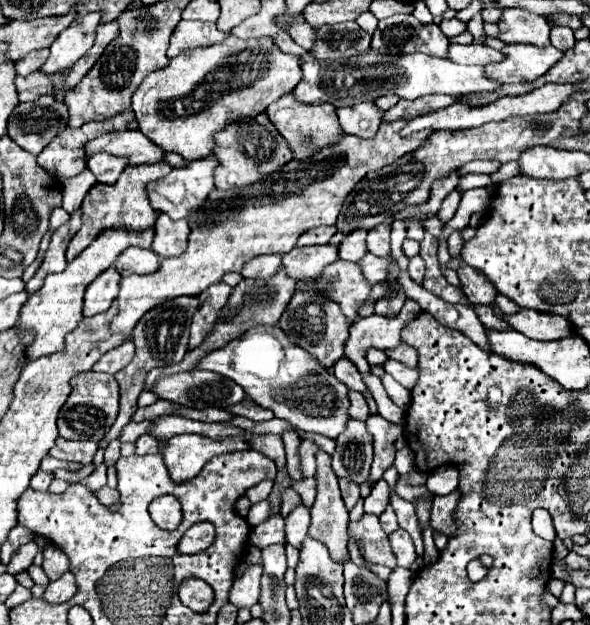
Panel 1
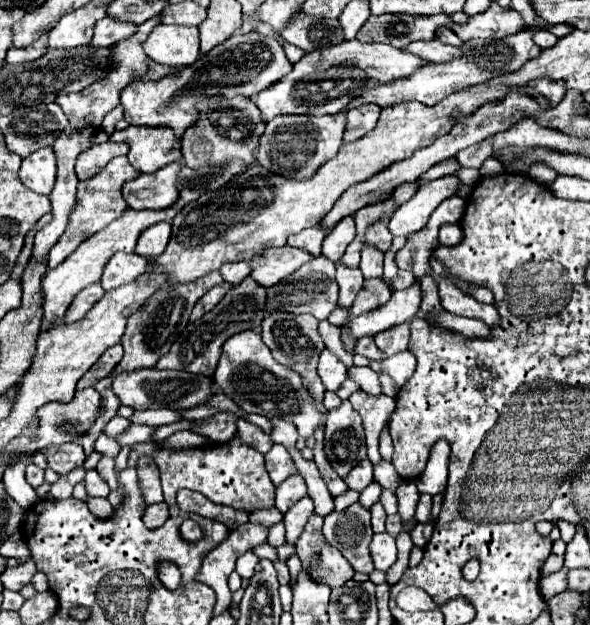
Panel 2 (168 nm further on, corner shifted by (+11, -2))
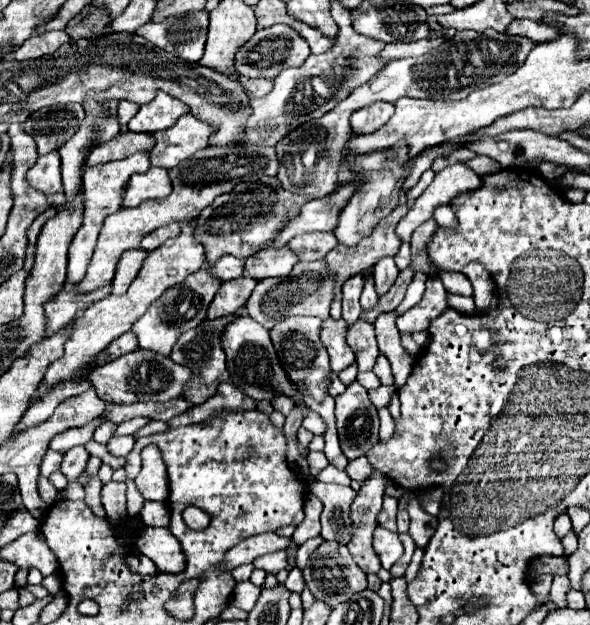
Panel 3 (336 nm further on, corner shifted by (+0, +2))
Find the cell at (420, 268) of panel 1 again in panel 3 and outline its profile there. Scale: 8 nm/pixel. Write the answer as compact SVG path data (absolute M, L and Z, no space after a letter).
M406 268L406 270L399 272L396 282L392 284L392 288L390 288L382 298L380 298L378 308L376 308L376 310L372 310L372 312L362 312L362 318L364 318L364 320L374 322L378 314L394 310L394 308L402 302L402 298L404 298L406 294L408 284L412 282L412 276L414 276L414 270L412 270L412 268Z

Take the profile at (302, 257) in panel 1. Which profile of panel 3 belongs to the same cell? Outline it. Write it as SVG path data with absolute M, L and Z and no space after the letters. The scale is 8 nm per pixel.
M268 246L268 248L252 254L244 262L246 262L246 274L252 276L254 280L286 278L290 274L290 270L294 268L294 264L298 262L298 256L288 246L284 246L284 248Z

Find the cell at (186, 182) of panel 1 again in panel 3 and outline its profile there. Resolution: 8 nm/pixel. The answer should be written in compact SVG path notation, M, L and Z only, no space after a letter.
M150 168L144 174L132 176L126 188L124 206L134 208L146 200L164 200L172 192L166 168Z

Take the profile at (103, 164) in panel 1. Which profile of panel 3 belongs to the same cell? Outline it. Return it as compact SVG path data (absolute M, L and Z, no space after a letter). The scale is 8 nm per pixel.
M136 132L118 134L110 142L98 144L90 152L90 156L86 160L86 166L98 166L98 164L122 160L122 158L126 158L130 154L136 154L136 152L146 152L146 150L152 148L152 142L154 142L154 138L150 134L136 134Z

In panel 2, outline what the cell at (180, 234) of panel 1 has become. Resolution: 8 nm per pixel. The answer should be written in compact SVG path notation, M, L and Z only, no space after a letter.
M159 222L159 224L141 232L135 252L143 258L157 258L165 252L169 236L171 236L171 224L169 222Z

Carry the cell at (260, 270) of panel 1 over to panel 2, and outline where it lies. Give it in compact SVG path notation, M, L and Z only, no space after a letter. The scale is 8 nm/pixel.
M229 262L229 264L223 264L219 268L219 272L225 282L237 286L243 278L249 276L249 264L247 262Z

